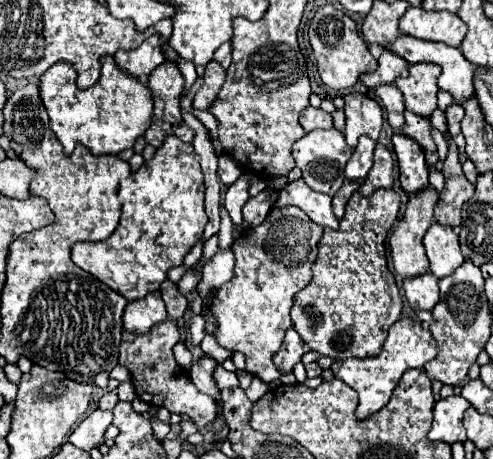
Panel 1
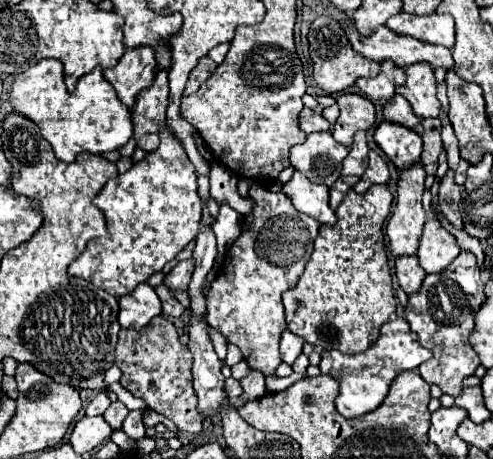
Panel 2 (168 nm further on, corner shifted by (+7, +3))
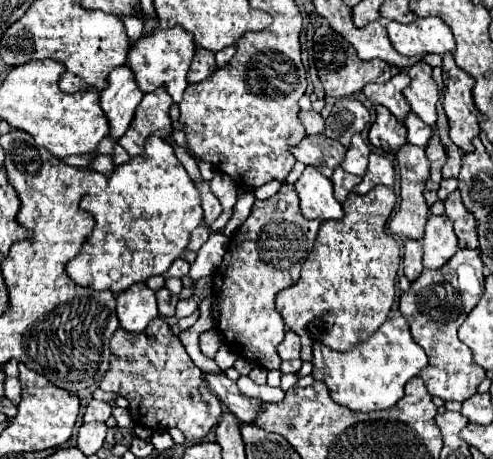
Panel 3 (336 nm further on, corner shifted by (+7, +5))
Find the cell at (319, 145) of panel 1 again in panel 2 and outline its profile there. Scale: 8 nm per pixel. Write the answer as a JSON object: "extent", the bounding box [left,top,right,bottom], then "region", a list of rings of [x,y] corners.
{"extent":[291,131,349,187],"region":[[[329,131],[307,135],[307,141],[291,147],[291,165],[305,173],[313,183],[331,187],[341,177],[341,163],[349,149],[335,143]]]}

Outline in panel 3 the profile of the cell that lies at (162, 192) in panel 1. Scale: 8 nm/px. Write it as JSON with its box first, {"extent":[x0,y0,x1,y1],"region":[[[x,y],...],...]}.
{"extent":[65,135,203,295],"region":[[[157,135],[145,141],[143,155],[115,167],[105,189],[94,184],[94,179],[97,177],[87,179],[85,195],[99,195],[83,195],[81,209],[89,211],[97,223],[79,255],[67,263],[65,271],[77,285],[97,291],[109,289],[119,295],[129,285],[147,281],[153,275],[163,275],[169,269],[187,247],[191,231],[201,223],[203,209],[197,187],[175,157],[173,147]]]}

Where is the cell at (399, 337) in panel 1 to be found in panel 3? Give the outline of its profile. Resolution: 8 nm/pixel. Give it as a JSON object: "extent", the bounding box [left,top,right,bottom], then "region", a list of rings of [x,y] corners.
{"extent":[313,317,427,411],"region":[[[403,317],[387,319],[377,333],[353,351],[333,351],[327,345],[313,345],[313,377],[325,381],[331,399],[353,411],[379,411],[393,407],[403,397],[405,383],[427,365],[427,353],[411,337],[409,323]]]}

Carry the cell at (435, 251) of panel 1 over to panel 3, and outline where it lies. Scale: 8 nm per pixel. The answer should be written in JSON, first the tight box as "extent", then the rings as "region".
{"extent":[423,215,457,269],"region":[[[429,215],[425,225],[423,243],[423,267],[439,269],[443,267],[453,253],[457,253],[457,237],[453,233],[453,223],[447,215]]]}

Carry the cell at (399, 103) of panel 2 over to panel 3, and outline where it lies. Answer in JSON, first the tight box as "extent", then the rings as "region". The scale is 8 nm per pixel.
{"extent":[403,111,433,147],"region":[[[409,111],[409,115],[405,117],[403,123],[409,129],[407,131],[407,141],[413,143],[413,145],[417,145],[417,147],[425,147],[427,141],[429,141],[429,137],[431,137],[431,133],[433,133],[433,129],[427,123],[423,123],[421,119],[417,119],[417,115],[413,115],[411,111]]]}

